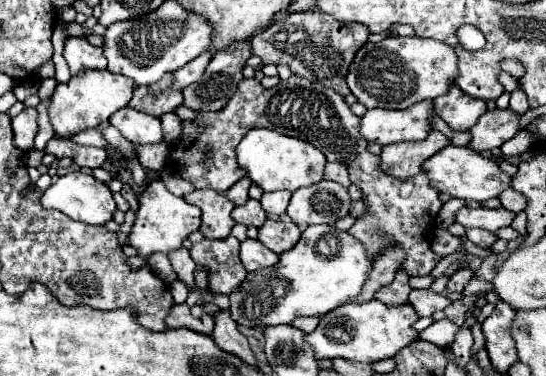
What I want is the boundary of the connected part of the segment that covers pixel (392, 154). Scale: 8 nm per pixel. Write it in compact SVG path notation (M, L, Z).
M431 130L425 140L389 144L381 152L381 168L387 174L393 174L395 178L415 176L425 160L429 160L433 154L437 154L449 144L449 136L435 130Z

